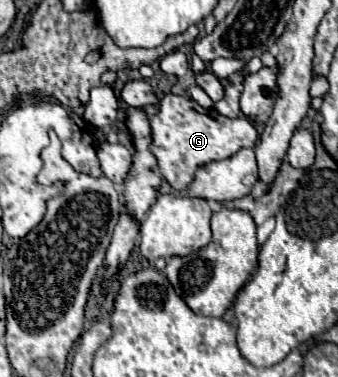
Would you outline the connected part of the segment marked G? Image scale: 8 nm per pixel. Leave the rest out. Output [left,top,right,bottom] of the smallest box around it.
[150,95,257,193]

